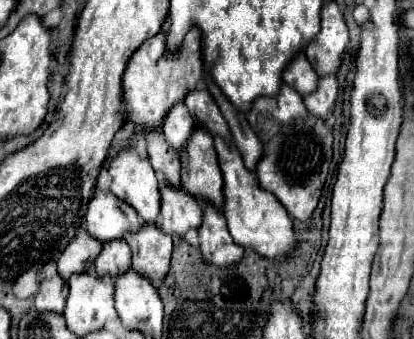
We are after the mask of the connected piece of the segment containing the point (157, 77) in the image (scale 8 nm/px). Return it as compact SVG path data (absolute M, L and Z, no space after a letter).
M169 18L155 38L149 38L129 60L129 66L123 76L123 98L125 108L129 110L127 122L135 124L135 132L147 132L155 126L161 126L163 116L171 106L181 102L189 90L195 90L197 82L203 78L203 58L201 58L201 30L191 28L185 34L185 40L179 48L167 50L167 30Z

